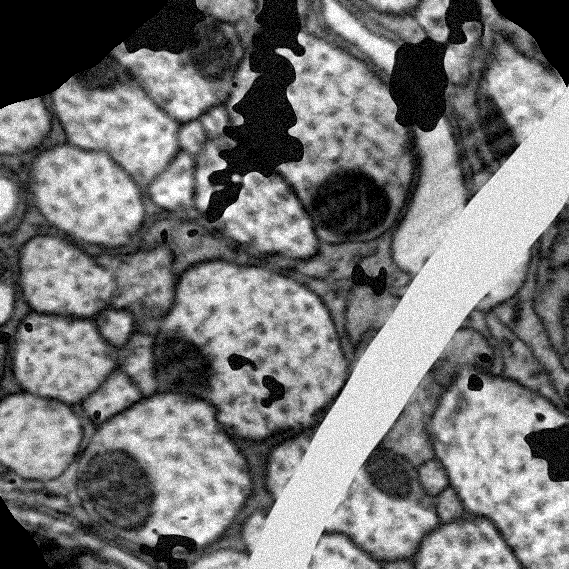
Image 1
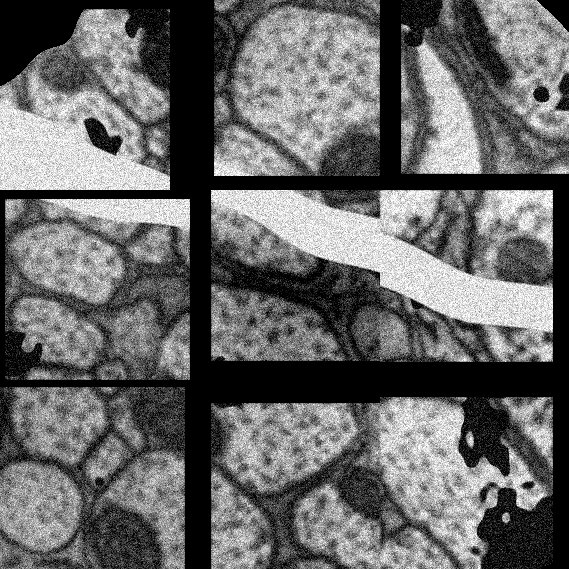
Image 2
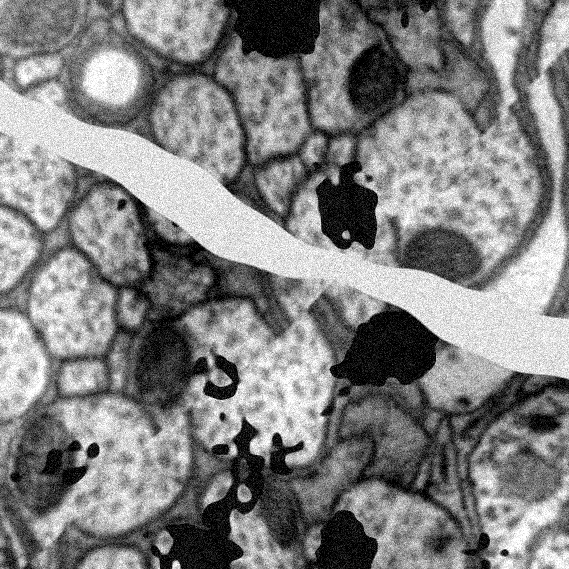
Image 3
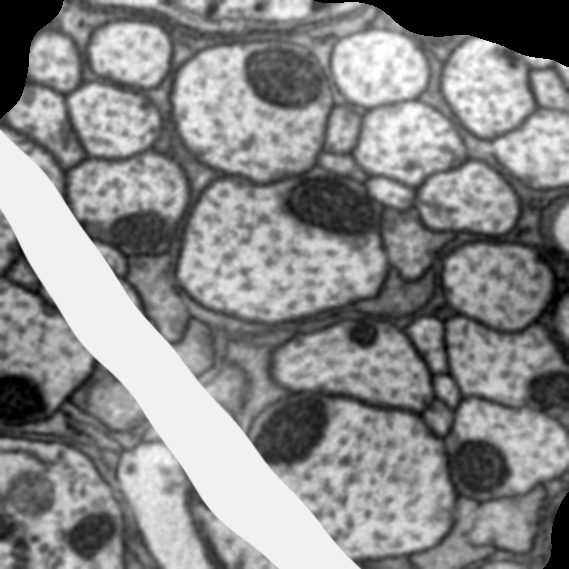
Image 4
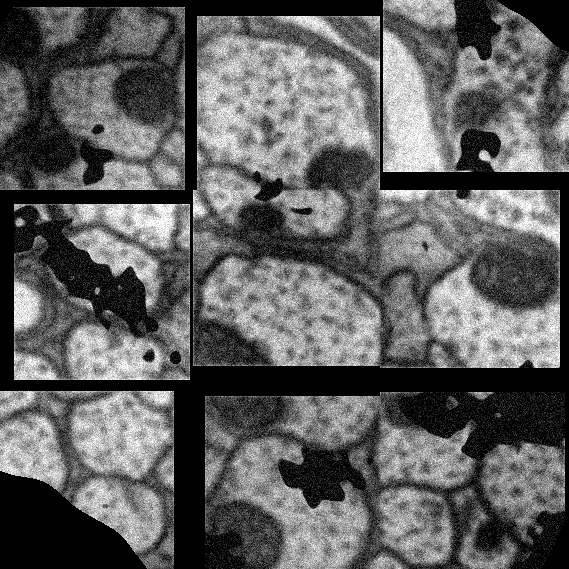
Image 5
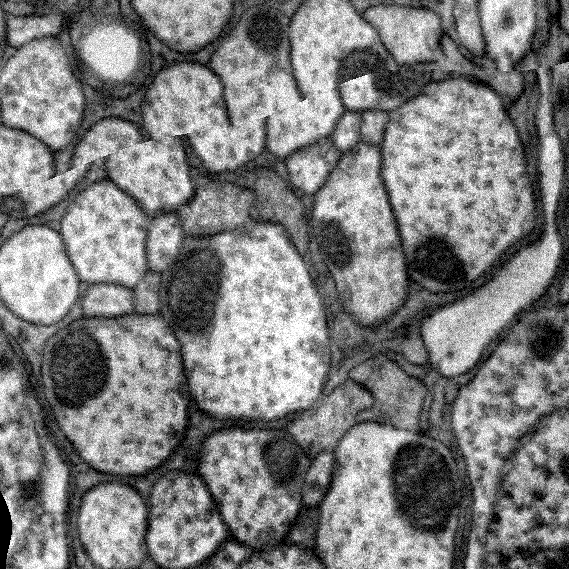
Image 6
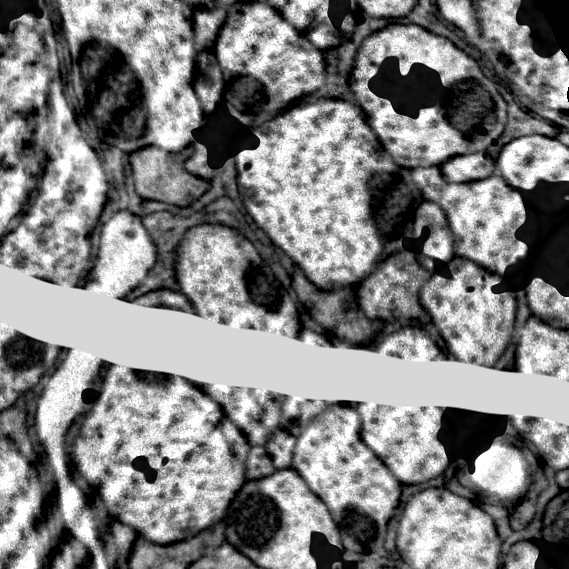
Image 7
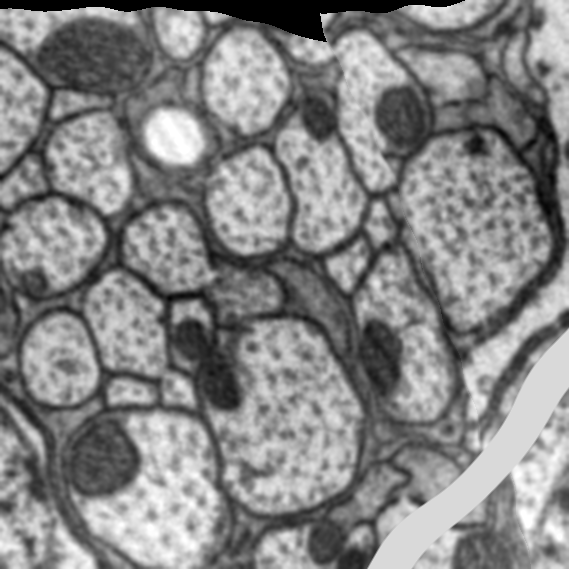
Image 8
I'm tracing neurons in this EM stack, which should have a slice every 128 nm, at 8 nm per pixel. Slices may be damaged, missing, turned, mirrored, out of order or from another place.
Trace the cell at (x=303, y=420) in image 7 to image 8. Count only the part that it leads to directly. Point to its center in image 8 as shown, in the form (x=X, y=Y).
(x=345, y=269)

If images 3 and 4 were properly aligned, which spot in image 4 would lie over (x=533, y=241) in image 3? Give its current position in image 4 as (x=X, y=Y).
(x=213, y=563)

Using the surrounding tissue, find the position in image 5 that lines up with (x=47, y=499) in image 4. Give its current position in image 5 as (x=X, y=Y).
(x=522, y=161)

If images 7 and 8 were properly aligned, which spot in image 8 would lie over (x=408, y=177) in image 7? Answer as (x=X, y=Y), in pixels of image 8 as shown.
(x=194, y=392)

